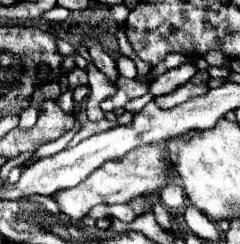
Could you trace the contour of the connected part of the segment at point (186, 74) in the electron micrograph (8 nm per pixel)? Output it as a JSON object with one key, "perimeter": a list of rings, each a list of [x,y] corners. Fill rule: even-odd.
{"perimeter":[[[182,64],[178,68],[166,70],[164,74],[160,74],[154,82],[150,82],[150,92],[154,96],[162,96],[162,94],[170,94],[174,88],[186,84],[192,76],[196,74],[196,66],[194,64]]]}

